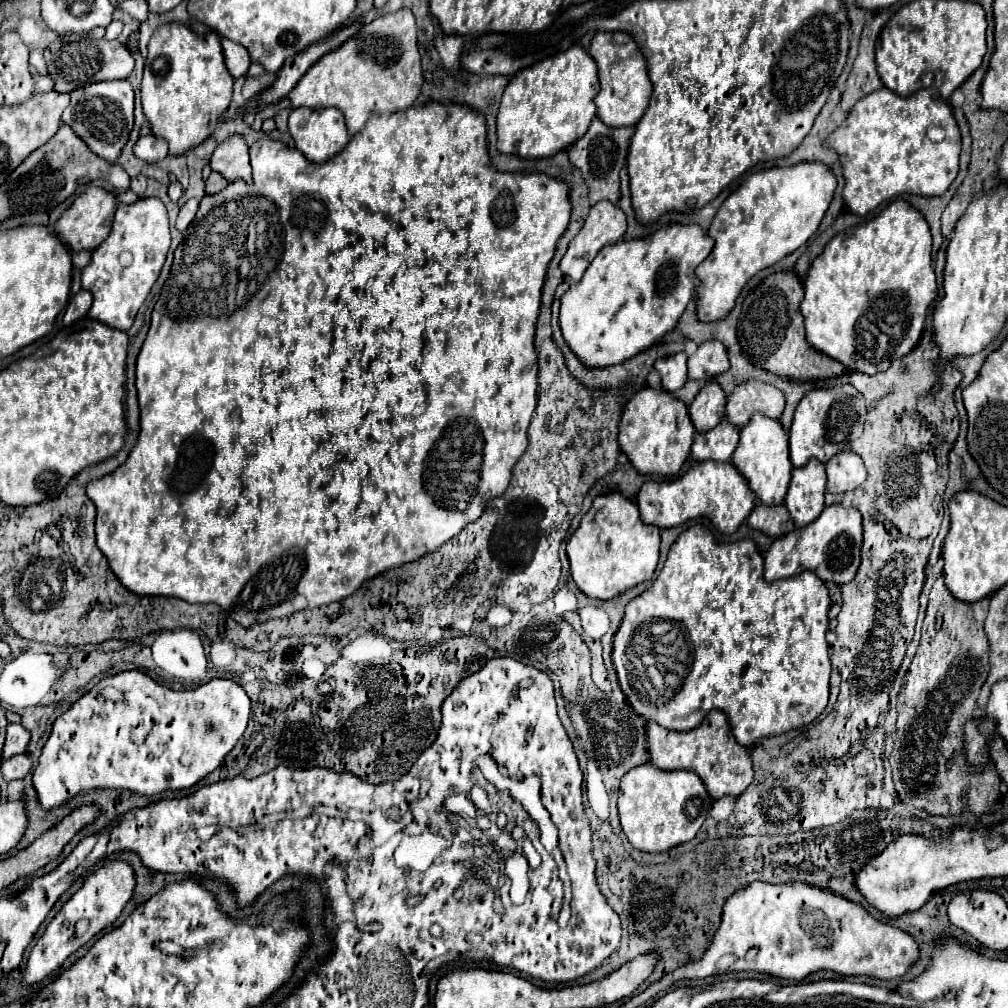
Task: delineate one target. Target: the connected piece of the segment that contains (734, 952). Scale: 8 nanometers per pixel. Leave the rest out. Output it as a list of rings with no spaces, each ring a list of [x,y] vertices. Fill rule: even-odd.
[[[752,882],[724,902],[720,928],[714,932],[710,948],[702,954],[702,958],[686,962],[650,984],[650,988],[642,992],[642,1004],[672,986],[676,980],[684,978],[756,970],[780,978],[802,980],[812,972],[832,970],[844,976],[866,974],[890,980],[904,976],[916,958],[918,944],[910,934],[878,922],[860,904],[832,890],[804,882]]]

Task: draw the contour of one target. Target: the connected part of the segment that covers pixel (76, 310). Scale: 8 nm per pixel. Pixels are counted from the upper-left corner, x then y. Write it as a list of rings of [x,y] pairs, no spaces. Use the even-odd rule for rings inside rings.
[[[80,290],[76,296],[72,296],[66,312],[64,312],[64,326],[70,326],[70,322],[76,322],[88,314],[88,306],[92,306],[92,294],[86,290]]]

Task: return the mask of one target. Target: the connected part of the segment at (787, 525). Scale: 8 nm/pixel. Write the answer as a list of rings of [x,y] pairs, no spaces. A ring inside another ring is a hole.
[[[756,504],[752,514],[748,516],[748,524],[754,530],[762,530],[766,536],[772,536],[772,538],[780,538],[794,530],[794,522],[784,504],[778,504],[778,506]]]

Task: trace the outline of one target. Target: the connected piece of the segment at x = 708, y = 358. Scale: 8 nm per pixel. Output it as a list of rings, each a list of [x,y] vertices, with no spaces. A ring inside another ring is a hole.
[[[708,340],[688,356],[688,378],[690,380],[712,380],[728,370],[726,348],[718,340]]]

